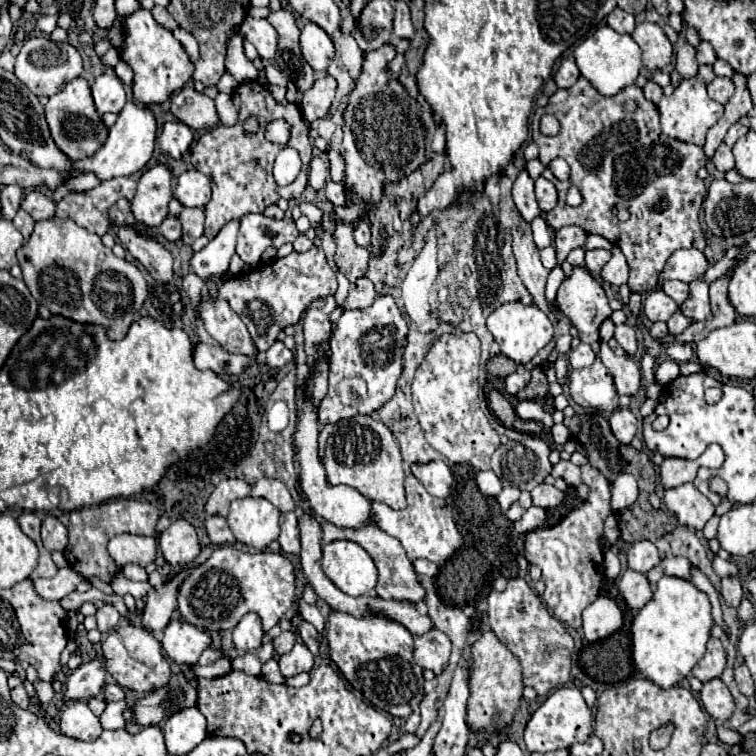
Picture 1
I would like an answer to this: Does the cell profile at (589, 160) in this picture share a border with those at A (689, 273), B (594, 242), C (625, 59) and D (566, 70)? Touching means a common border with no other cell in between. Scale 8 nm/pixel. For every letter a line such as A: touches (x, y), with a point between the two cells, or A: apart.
A: touches (672, 254)
B: touches (602, 236)
C: touches (601, 92)
D: touches (571, 85)

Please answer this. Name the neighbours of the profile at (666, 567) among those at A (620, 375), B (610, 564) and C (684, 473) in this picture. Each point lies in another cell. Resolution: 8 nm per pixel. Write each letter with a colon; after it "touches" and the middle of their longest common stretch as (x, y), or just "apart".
A: apart
B: apart
C: apart

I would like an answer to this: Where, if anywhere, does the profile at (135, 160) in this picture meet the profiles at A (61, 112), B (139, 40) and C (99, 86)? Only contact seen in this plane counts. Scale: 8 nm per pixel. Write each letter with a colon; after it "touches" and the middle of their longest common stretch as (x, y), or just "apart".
A: touches (95, 151)
B: touches (142, 102)
C: touches (124, 106)

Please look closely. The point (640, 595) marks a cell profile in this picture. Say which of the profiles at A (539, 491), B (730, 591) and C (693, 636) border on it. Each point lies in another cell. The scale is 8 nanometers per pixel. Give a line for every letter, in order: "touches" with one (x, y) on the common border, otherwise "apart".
A: apart
B: apart
C: touches (645, 603)

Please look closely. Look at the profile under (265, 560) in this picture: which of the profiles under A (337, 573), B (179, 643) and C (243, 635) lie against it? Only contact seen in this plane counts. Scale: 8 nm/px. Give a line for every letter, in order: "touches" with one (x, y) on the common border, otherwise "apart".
A: apart
B: touches (195, 625)
C: touches (245, 614)

